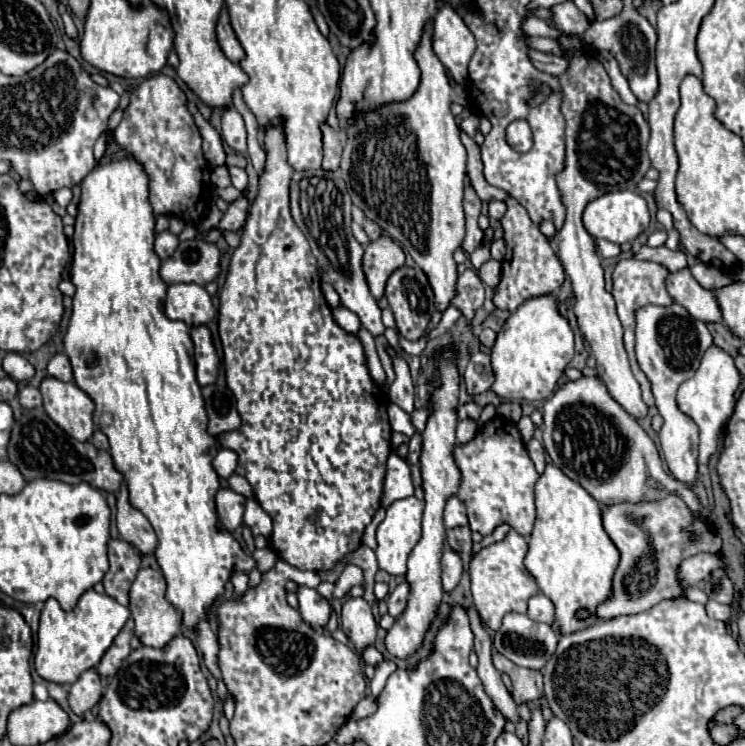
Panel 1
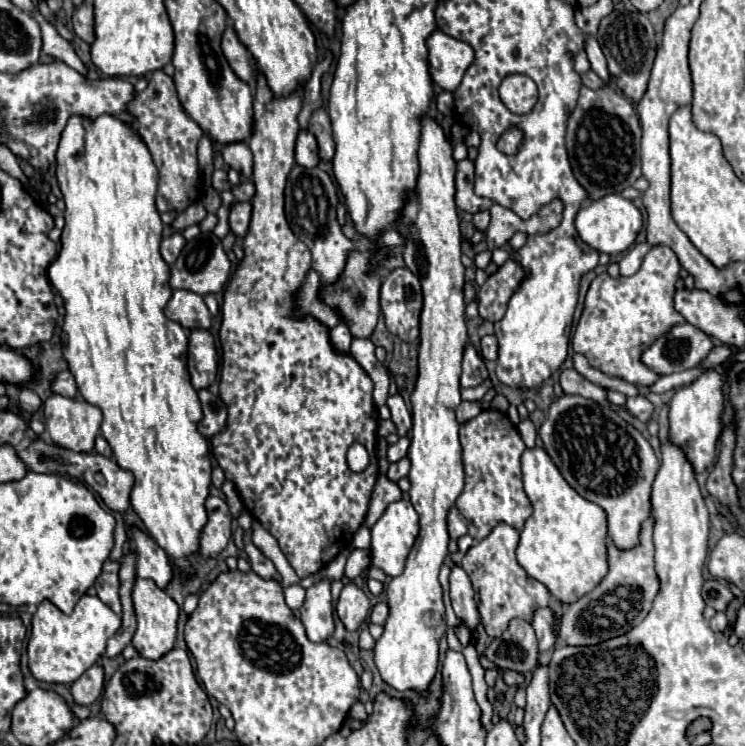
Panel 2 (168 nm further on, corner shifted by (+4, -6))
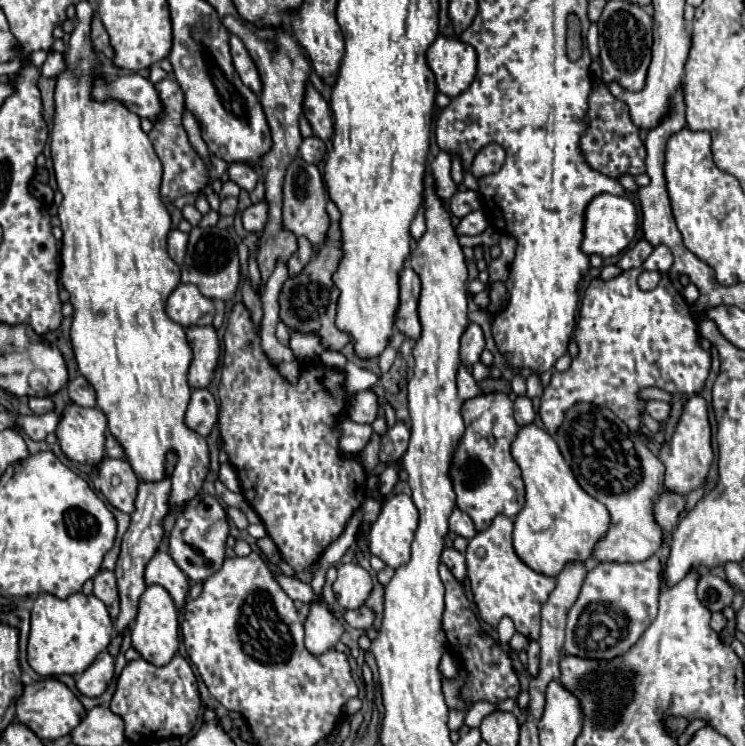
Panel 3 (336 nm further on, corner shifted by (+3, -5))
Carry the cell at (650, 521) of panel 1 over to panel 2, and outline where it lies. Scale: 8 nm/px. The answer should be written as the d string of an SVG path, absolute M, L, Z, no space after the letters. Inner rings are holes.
M648 519L642 525L638 547L622 551L614 545L608 545L608 573L590 593L580 597L572 605L566 605L562 615L560 643L564 641L566 645L586 647L586 645L598 645L602 641L608 641L610 637L628 633L652 609L652 601L658 593L658 587L660 583L654 571L652 519Z

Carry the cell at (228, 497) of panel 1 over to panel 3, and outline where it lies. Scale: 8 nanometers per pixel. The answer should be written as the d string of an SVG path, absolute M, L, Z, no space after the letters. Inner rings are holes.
M197 494L185 506L185 510L177 516L177 522L169 540L169 554L175 560L175 564L191 580L203 582L221 568L223 558L225 558L227 536L229 536L229 524L227 524L227 516L219 500L209 494Z

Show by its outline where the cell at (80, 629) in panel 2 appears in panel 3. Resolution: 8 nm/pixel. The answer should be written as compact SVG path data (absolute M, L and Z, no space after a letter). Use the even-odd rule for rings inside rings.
M83 592L71 594L67 600L59 600L51 594L39 594L31 610L31 634L29 634L29 666L43 678L61 674L81 674L111 642L113 622L105 604Z

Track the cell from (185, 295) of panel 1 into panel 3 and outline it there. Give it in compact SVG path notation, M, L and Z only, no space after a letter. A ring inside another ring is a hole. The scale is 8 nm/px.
M179 284L167 300L167 314L171 320L187 326L209 326L215 316L215 306L193 284Z

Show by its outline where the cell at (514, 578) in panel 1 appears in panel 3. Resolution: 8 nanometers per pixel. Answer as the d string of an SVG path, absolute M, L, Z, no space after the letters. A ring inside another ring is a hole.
M499 514L495 516L495 520L487 530L477 532L477 536L469 540L465 552L469 586L477 602L479 616L487 624L497 626L503 616L509 616L515 622L517 632L525 634L529 640L539 640L539 628L541 628L539 612L555 588L555 578L543 576L525 566L513 550L511 534L513 534L513 520Z

